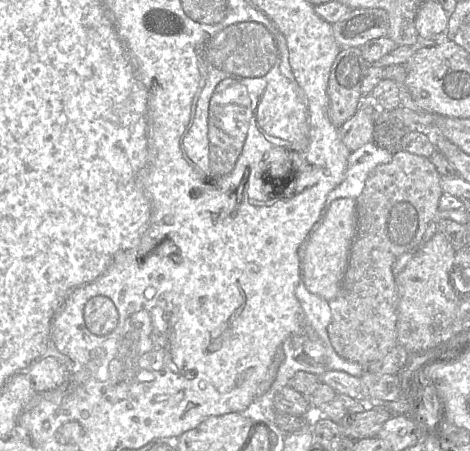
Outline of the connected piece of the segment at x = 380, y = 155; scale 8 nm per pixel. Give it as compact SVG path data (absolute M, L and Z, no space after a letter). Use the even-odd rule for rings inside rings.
M373 141L351 152L348 158L345 179L328 194L320 218L313 226L311 233L316 231L322 224L329 206L334 200L339 198L356 199L363 191L365 182L374 168L380 164L389 163L392 158L392 153L380 148Z

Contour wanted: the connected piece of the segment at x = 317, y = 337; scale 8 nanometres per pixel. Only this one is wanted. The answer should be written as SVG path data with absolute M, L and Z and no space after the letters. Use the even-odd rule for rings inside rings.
M309 236L302 242L298 249L300 259L300 280L296 287L296 297L305 314L305 325L303 334L292 334L286 338L282 345L281 350L284 354L284 359L281 362L275 379L269 389L258 397L255 401L255 412L258 418L266 420L269 424L274 424L275 409L274 409L274 396L277 391L282 387L288 385L289 380L298 371L305 371L314 373L318 376L328 371L343 371L354 377L361 377L367 367L357 362L346 360L340 357L331 345L328 336L328 325L331 321L331 309L329 302L311 292L309 292L304 283L303 276L303 255L305 253Z

